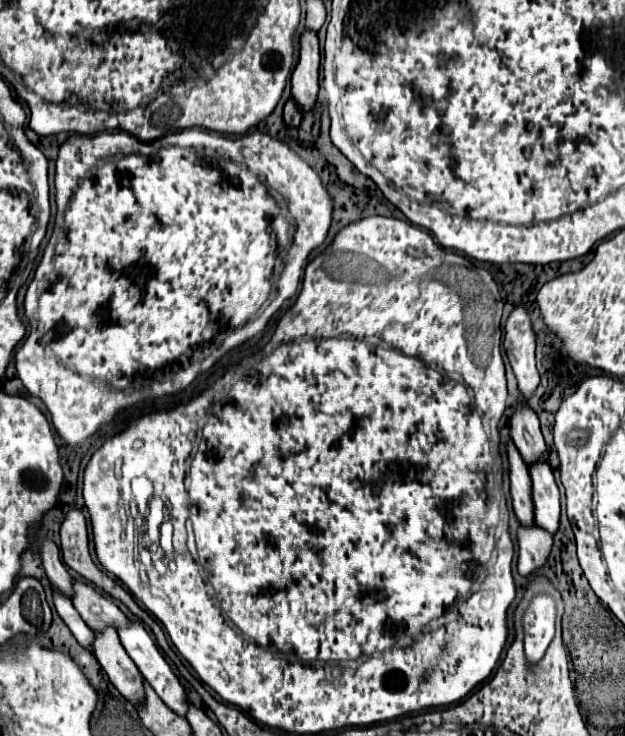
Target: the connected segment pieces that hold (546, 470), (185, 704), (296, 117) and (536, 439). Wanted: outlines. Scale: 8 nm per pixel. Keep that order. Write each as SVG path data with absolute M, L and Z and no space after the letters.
M538 462L530 466L532 476L532 500L534 500L534 516L540 528L546 528L552 536L560 526L560 492L554 482L552 470L548 462Z
M130 622L128 628L124 630L118 630L118 636L120 636L120 642L124 646L124 650L128 652L128 656L134 660L134 664L140 668L140 672L144 674L146 682L156 690L156 694L162 698L162 702L172 710L176 712L178 716L186 718L186 712L190 708L190 702L188 702L188 696L186 696L186 690L182 688L180 680L176 678L176 674L172 672L172 668L168 666L168 662L164 660L164 656L160 654L158 646L154 644L154 640L148 636L148 632L142 628L142 624L138 622Z
M288 100L286 106L284 106L284 124L288 128L298 128L300 126L300 120L302 120L302 114L298 112L296 102L294 100Z
M526 404L518 406L514 412L510 422L510 436L528 466L530 460L548 460L548 446L540 432L538 418Z

